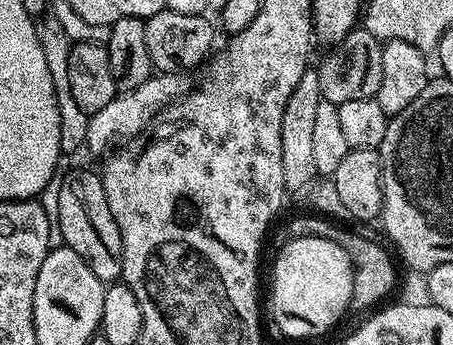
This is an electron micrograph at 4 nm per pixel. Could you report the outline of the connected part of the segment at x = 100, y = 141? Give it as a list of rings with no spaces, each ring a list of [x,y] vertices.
[[[155,72],[147,81],[140,83],[140,87],[119,92],[110,100],[108,107],[100,107],[100,111],[89,114],[87,121],[90,122],[86,125],[87,147],[94,153],[105,154],[113,141],[121,142],[123,139],[137,137],[163,107],[177,101],[191,88],[192,81],[190,82],[188,78],[189,76],[180,73]]]

